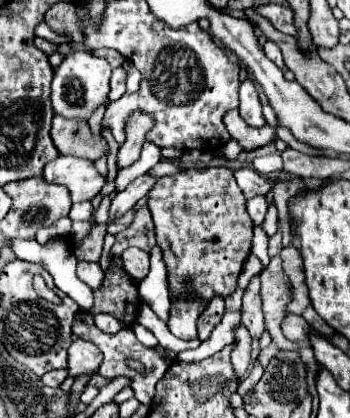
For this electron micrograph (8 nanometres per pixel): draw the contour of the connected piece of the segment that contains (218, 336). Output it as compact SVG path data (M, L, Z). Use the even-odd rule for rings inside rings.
M226 312L222 322L216 326L216 330L210 334L208 340L204 340L198 348L194 350L184 350L176 356L176 360L182 362L200 362L216 352L220 352L224 346L234 344L234 328L240 322L240 312Z

